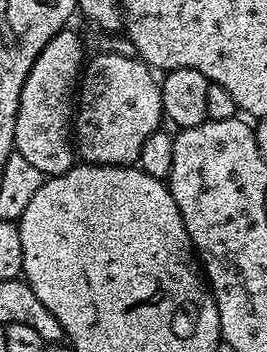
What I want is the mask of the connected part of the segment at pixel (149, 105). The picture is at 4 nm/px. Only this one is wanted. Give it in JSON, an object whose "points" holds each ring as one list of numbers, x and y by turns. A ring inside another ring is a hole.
{"points":[[102,53,99,57,94,57,85,62,84,72,80,77,80,84,76,90,76,108,72,118,72,140,77,153,87,165,129,165,133,166,137,162,140,155,140,147,144,147,144,139,148,139,148,135,159,132,160,126,163,124,162,116,162,87,159,78,155,76,149,65,137,56,129,55,125,57,122,53]]}

